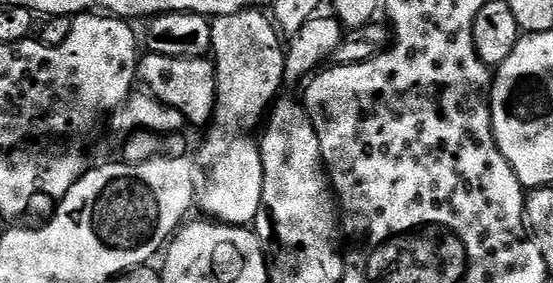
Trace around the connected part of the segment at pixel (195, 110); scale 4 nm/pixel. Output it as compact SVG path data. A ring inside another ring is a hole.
M145 53L138 67L138 78L146 90L162 104L182 112L193 126L207 127L216 112L216 64L211 57L175 58Z

